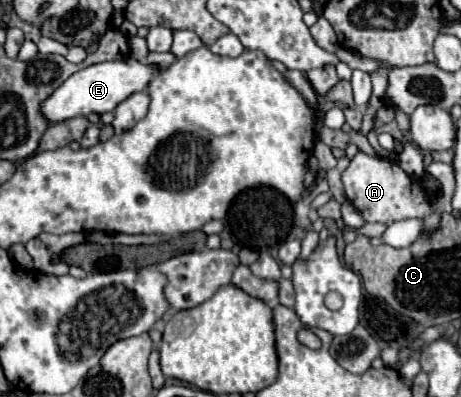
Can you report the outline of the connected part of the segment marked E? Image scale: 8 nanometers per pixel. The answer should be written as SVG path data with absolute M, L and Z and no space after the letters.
M135 59L95 63L87 69L73 73L63 85L59 85L55 89L55 93L51 93L51 97L47 97L47 101L43 101L41 113L49 125L55 125L55 123L61 123L61 121L73 119L73 117L83 117L89 113L101 115L101 113L113 111L129 95L143 91L149 85L153 75L155 75L155 67L145 65L141 61L135 61Z

